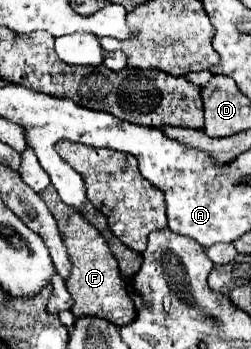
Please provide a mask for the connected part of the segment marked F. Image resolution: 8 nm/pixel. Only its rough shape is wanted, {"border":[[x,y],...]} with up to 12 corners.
{"border":[[53,186],[41,192],[69,248],[75,318],[135,318],[107,242]]}

